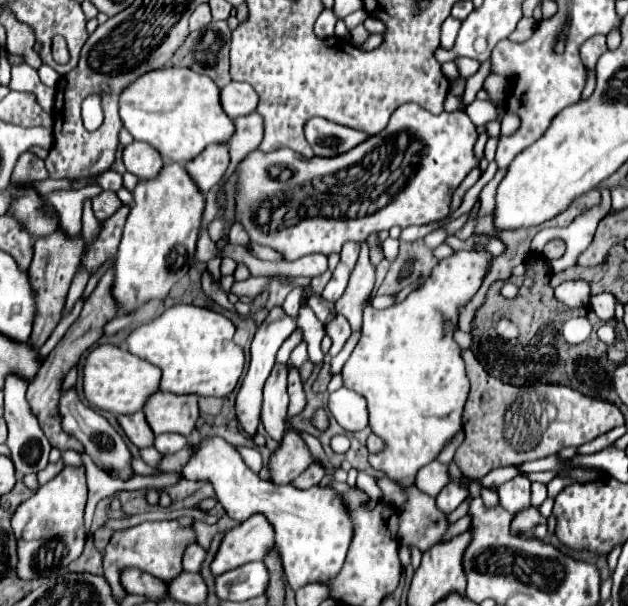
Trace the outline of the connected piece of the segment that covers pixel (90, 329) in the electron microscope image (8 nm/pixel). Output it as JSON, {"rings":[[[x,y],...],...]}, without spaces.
{"rings":[[[109,269],[109,271],[101,277],[101,281],[99,281],[99,285],[95,287],[95,291],[85,299],[85,305],[83,305],[83,311],[81,311],[79,319],[69,327],[69,331],[65,333],[65,337],[63,337],[63,339],[57,343],[57,347],[47,355],[43,367],[39,369],[37,377],[33,379],[33,383],[29,383],[29,389],[27,389],[27,403],[29,403],[31,411],[33,411],[33,415],[37,415],[39,425],[41,425],[45,437],[49,439],[49,443],[51,443],[53,447],[57,447],[59,451],[65,451],[65,449],[83,451],[81,443],[79,443],[75,437],[71,437],[71,435],[67,435],[67,433],[61,431],[61,423],[59,423],[59,417],[57,417],[57,415],[59,415],[59,413],[57,413],[57,399],[59,399],[61,379],[63,379],[63,377],[67,375],[67,371],[79,361],[81,353],[83,353],[85,349],[89,349],[89,347],[103,335],[103,325],[105,325],[109,319],[113,319],[113,317],[117,315],[117,307],[115,307],[115,303],[111,301],[111,295],[109,295],[111,283],[113,283],[113,269]]]}

